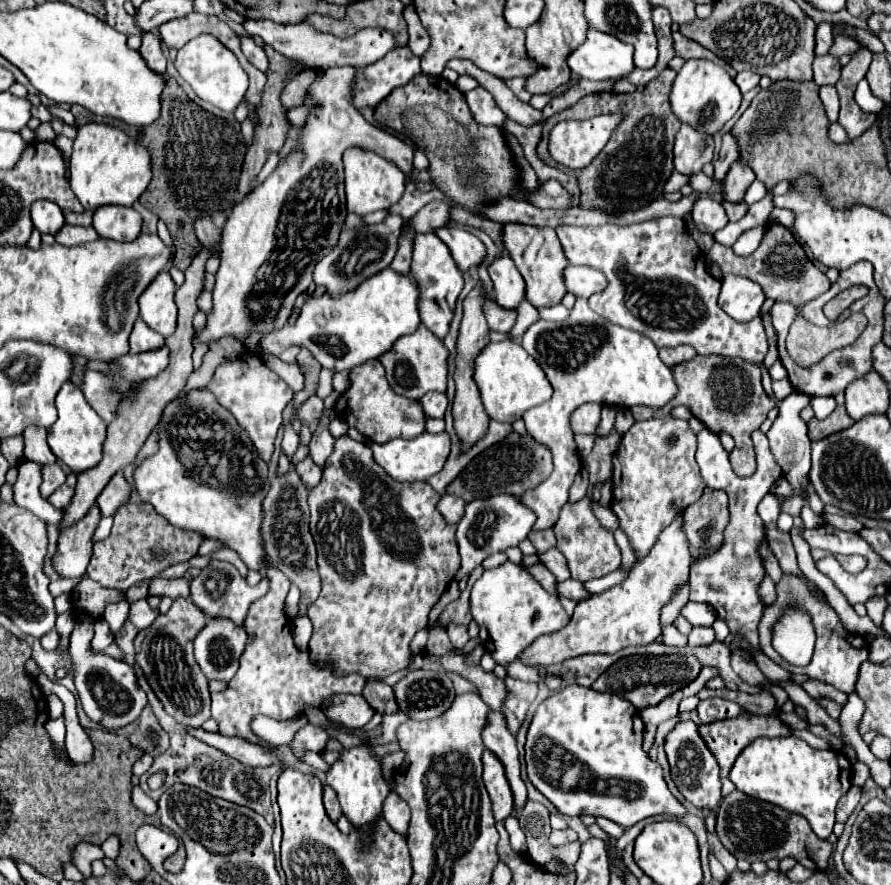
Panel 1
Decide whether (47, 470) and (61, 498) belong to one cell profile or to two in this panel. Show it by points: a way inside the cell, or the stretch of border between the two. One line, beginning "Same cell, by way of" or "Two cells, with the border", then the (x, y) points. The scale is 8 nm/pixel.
Two cells, with the border (48, 500), (48, 497), (50, 497), (52, 493), (55, 493), (56, 489), (59, 489), (66, 482), (68, 472)

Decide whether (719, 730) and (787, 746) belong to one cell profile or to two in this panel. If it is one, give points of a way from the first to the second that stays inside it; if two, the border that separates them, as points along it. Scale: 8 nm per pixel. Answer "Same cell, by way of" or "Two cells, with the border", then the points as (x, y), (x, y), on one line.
Two cells, with the border (729, 777), (731, 768), (736, 762), (738, 755), (754, 739), (758, 737), (783, 737), (791, 735)

